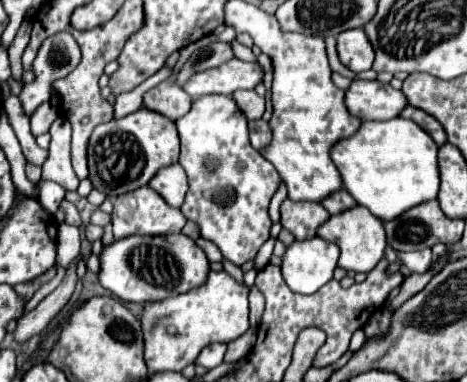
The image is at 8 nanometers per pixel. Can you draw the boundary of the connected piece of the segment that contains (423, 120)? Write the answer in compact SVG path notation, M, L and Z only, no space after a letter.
M405 106L399 116L417 122L417 124L435 140L437 146L441 146L443 142L447 142L447 136L445 136L445 130L441 128L441 124L439 124L435 118L431 118L427 112L423 112L423 110L415 108L415 106Z

